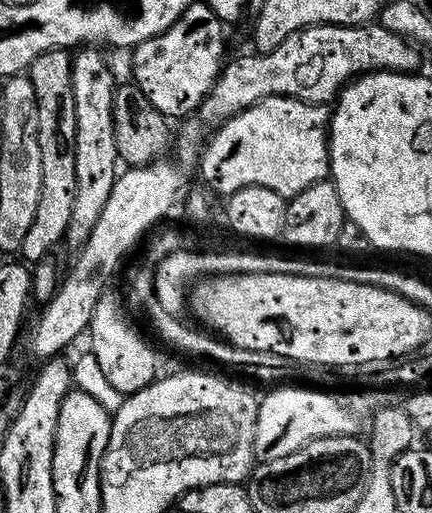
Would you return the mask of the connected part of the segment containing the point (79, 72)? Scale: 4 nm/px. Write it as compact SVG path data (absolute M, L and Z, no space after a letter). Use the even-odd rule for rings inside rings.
M82 48L72 58L72 104L76 106L76 200L72 200L72 216L68 219L64 242L73 248L83 246L92 228L96 228L96 220L100 220L100 212L104 212L104 204L108 201L108 192L112 192L112 184L120 173L112 124L112 96L116 79L106 67L101 52L98 48Z

